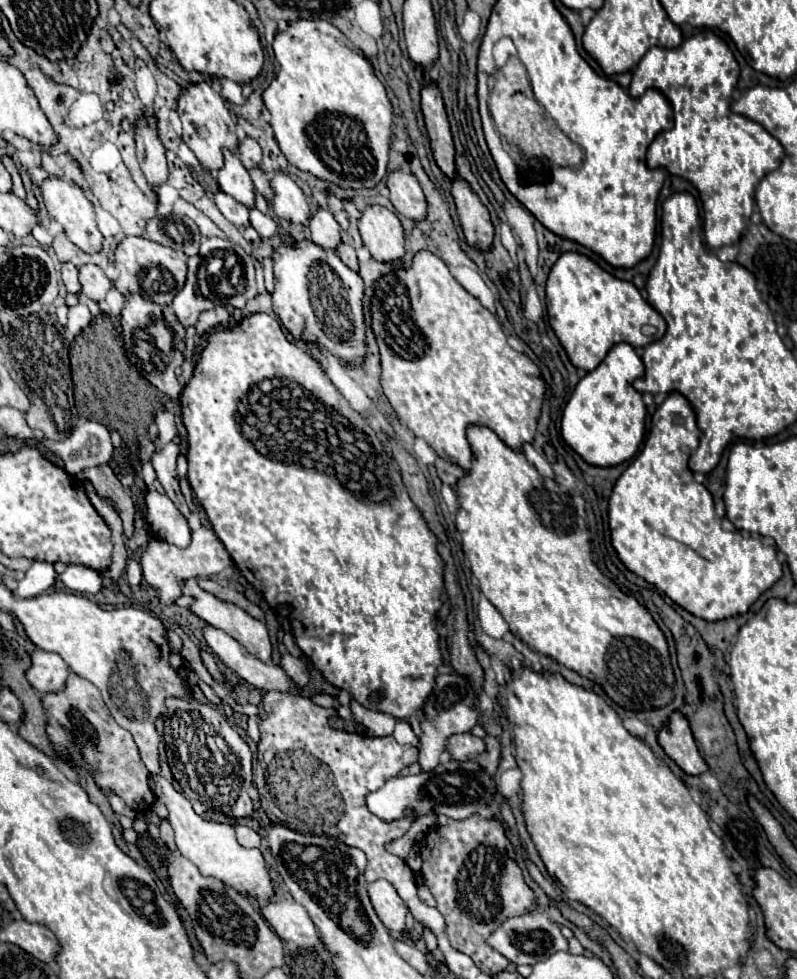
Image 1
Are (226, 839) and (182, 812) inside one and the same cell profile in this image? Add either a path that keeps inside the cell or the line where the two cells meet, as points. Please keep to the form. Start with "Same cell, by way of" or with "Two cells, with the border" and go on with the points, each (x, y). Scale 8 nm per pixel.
Same cell, by way of (202, 830)

